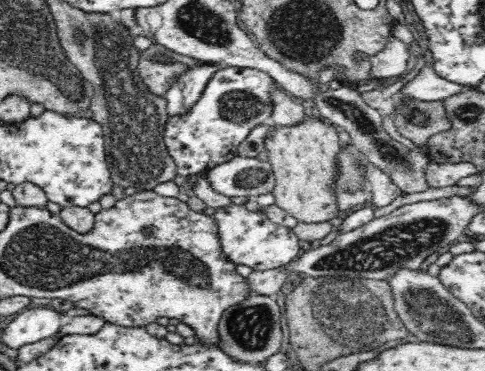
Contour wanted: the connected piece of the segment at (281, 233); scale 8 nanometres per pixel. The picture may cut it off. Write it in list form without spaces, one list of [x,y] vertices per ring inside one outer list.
[[[244,204],[216,208],[211,216],[217,223],[223,254],[236,266],[266,271],[291,262],[300,253],[299,237],[289,227],[270,221],[262,212],[249,211]]]

